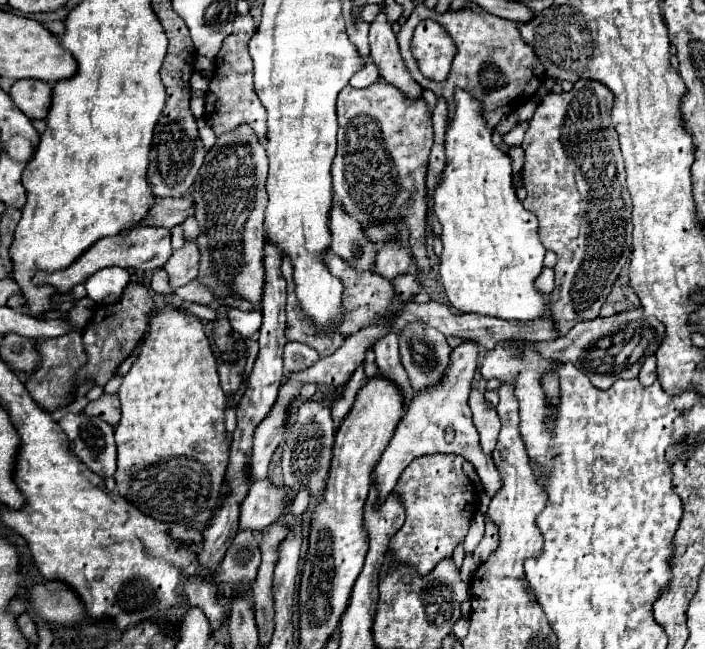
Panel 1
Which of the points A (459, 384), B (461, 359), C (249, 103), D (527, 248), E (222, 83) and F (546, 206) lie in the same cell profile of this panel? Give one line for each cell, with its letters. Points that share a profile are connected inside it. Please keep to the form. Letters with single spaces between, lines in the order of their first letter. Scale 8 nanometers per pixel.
A B
C E
D
F

